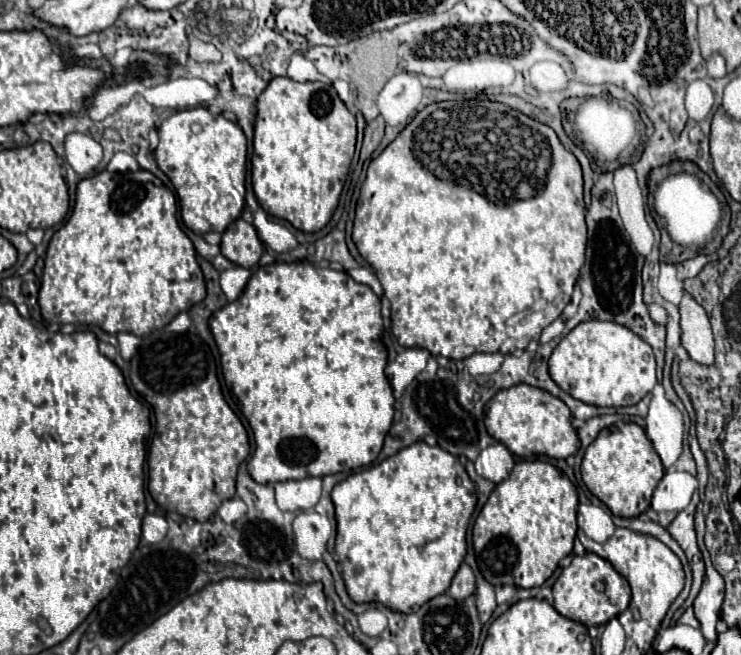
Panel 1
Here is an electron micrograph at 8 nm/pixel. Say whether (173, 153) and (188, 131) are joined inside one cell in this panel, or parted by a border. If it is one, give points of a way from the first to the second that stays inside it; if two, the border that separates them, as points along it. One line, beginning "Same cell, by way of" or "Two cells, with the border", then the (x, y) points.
Same cell, by way of (183, 142)

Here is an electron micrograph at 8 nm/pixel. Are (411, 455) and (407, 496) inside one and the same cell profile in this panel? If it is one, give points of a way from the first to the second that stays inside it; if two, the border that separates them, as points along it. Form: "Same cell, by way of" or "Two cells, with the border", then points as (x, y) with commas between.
Same cell, by way of (410, 473), (404, 481)

